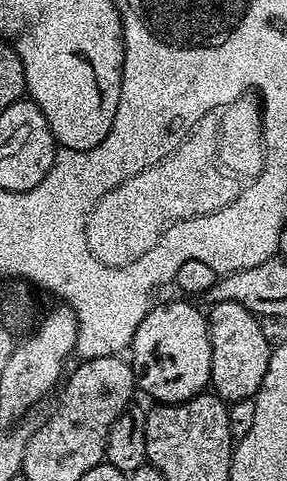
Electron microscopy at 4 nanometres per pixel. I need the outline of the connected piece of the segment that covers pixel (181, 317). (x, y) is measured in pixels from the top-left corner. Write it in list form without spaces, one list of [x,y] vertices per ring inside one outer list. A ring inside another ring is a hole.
[[[185,298],[169,300],[166,304],[154,303],[149,312],[139,322],[131,345],[133,378],[138,389],[141,388],[157,404],[181,404],[193,396],[206,391],[211,374],[211,342],[209,341],[209,322],[204,311],[196,308],[196,303]]]

